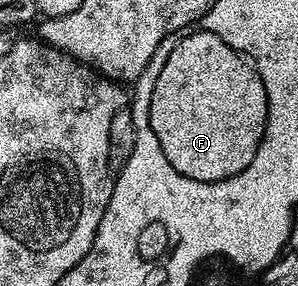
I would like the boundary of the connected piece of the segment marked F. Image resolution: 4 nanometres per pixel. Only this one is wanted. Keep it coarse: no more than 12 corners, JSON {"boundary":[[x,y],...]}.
{"boundary":[[218,34],[168,49],[150,130],[199,184],[254,162],[266,86]]}

